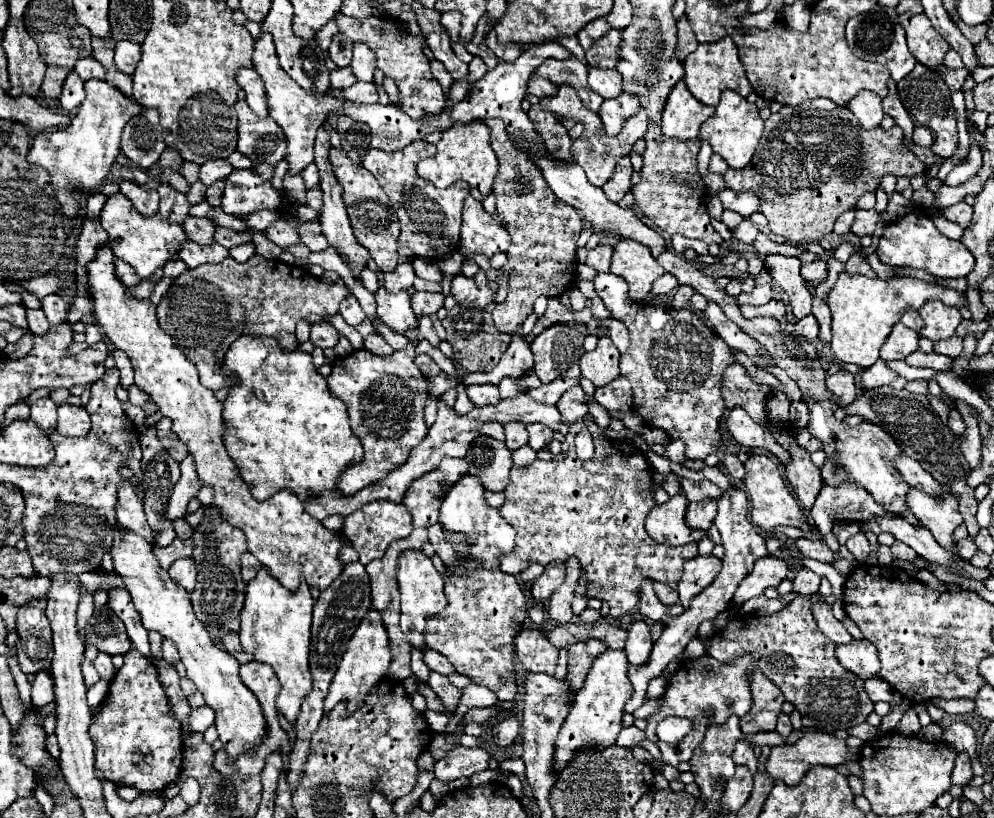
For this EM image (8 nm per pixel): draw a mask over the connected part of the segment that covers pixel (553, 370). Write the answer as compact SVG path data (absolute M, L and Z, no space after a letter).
M552 324L532 342L534 372L548 384L554 378L578 378L578 360L584 354L584 336L576 326Z

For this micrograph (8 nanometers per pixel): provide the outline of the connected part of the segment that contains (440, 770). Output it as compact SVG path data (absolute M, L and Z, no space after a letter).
M458 746L446 758L438 760L434 766L436 780L444 784L458 780L462 776L472 776L488 768L488 752L480 752L480 748L464 748Z

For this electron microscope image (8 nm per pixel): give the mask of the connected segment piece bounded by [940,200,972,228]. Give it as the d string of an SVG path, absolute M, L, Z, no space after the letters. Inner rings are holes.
M964 200L954 204L954 206L948 206L948 208L942 208L940 210L948 220L960 224L964 228L964 224L968 224L968 220L972 220L972 206L966 204Z

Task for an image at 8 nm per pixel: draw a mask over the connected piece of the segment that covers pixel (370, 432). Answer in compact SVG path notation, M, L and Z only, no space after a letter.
M419 341L408 344L408 348L394 352L388 358L374 356L370 352L356 352L338 358L332 366L332 374L326 378L332 396L346 404L352 432L364 446L364 460L354 464L350 470L344 470L344 476L340 476L338 490L346 496L382 480L394 468L404 464L410 448L428 434L428 426L424 422L428 382L414 366L416 342Z

